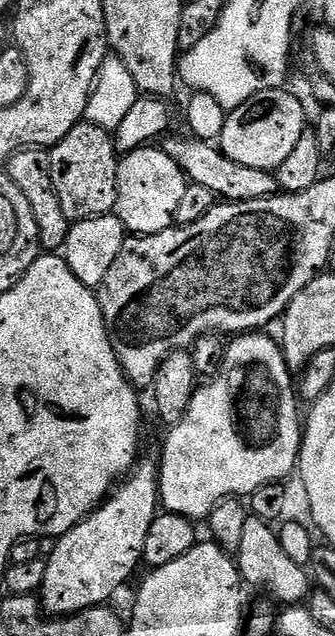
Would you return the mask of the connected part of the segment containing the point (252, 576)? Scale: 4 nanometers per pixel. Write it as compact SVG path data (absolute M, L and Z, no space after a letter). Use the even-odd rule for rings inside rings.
M248 516L241 534L241 547L234 558L235 564L239 566L239 576L244 582L250 588L252 585L255 589L264 589L272 597L268 598L280 606L302 605L313 592L310 572L304 566L293 563L289 555L285 555L278 532L266 521Z

